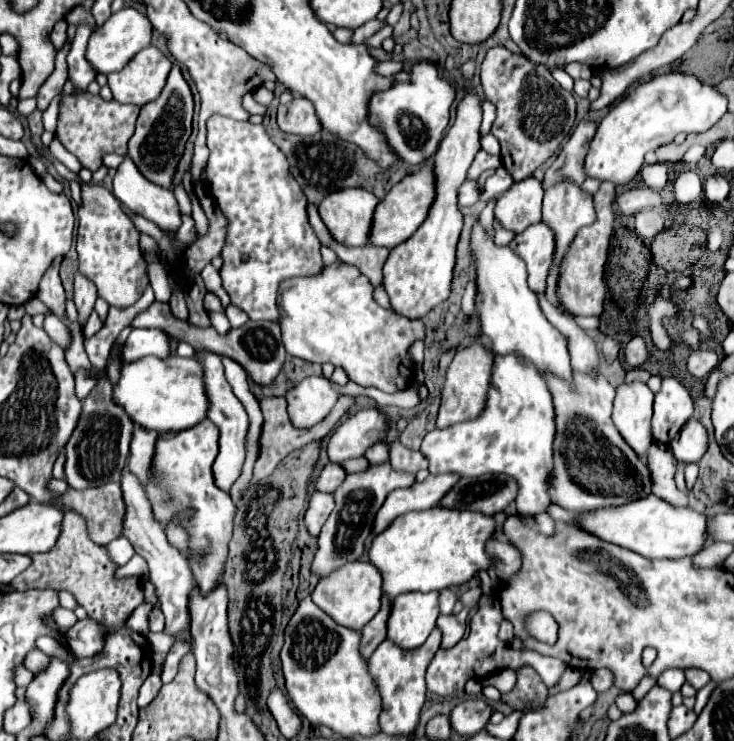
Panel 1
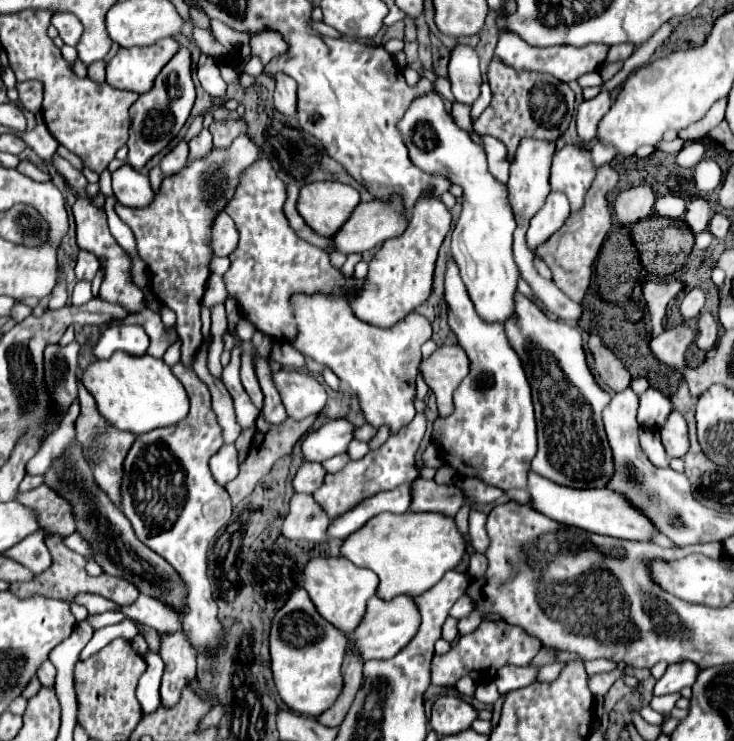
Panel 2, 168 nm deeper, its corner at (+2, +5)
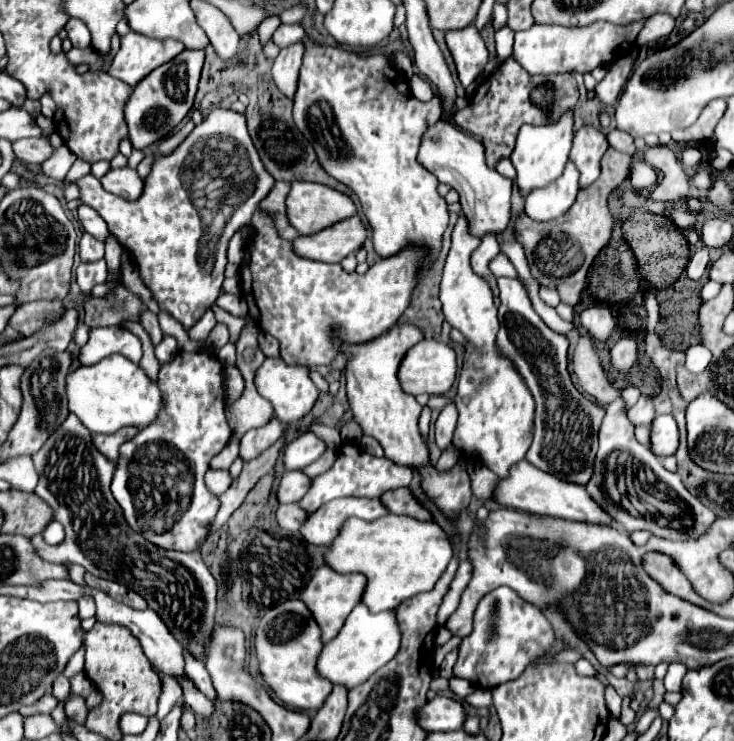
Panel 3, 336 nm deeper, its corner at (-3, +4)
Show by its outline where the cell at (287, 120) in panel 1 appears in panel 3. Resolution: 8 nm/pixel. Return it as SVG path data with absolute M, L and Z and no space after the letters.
M297 42L297 44L283 48L279 52L279 56L275 58L275 64L273 64L273 70L271 70L277 88L289 98L293 98L293 94L297 90L297 78L299 78L303 52L305 52L303 42Z

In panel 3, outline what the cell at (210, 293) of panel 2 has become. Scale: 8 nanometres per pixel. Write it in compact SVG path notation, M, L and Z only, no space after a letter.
M207 310L207 312L203 314L203 318L201 318L201 320L199 320L191 330L189 330L189 338L191 338L191 340L205 342L213 326L215 326L215 316L213 316L211 310Z

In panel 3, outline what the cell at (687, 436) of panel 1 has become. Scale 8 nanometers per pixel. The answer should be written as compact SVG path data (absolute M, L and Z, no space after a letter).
M671 414L657 416L651 422L651 452L659 458L675 454L679 446L679 432L677 424Z

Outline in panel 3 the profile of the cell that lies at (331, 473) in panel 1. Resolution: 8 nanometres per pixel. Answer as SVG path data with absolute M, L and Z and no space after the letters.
M285 472L281 476L281 482L277 486L275 498L279 504L287 504L287 502L297 502L309 488L311 480L303 474L303 472Z

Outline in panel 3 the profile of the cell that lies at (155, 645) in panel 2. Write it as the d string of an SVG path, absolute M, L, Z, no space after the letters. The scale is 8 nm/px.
M181 680L184 705L195 715L209 717L214 712L214 704L190 680Z

